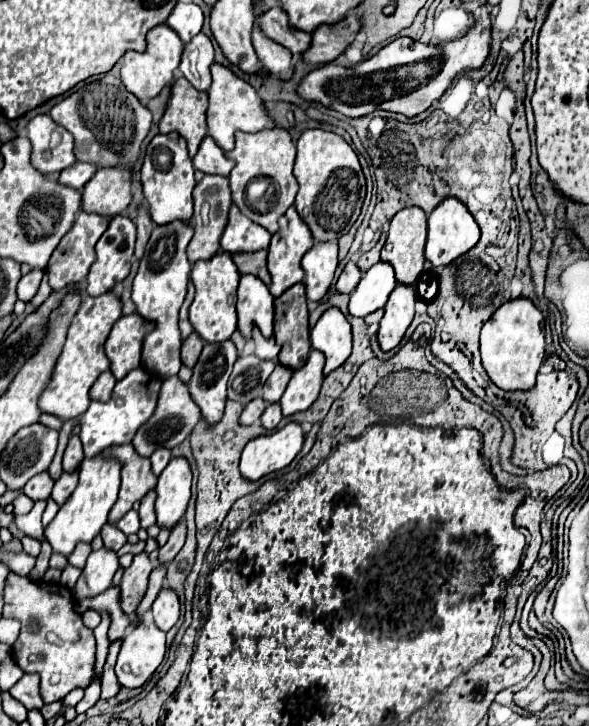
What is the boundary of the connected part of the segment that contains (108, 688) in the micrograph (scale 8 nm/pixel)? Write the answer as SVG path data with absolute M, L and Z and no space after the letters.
M119 640L111 642L111 646L109 646L109 654L107 654L107 660L105 660L105 666L103 666L103 676L101 676L101 698L103 700L107 700L107 698L111 698L119 692L119 682L117 682L117 676L115 676L115 670L113 670L119 648L121 648Z

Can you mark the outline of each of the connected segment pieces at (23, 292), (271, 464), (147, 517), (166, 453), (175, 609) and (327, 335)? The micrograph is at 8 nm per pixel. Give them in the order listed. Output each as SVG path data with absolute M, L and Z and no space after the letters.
M31 270L29 274L25 274L21 280L19 280L19 286L17 286L17 296L19 296L19 300L23 300L23 302L29 302L33 296L35 296L35 292L37 292L37 288L39 288L39 284L41 284L41 278L43 278L43 270Z
M289 422L285 424L281 430L275 430L271 434L263 434L263 436L255 436L251 438L241 454L241 474L249 480L259 480L261 476L269 474L269 472L277 472L281 468L285 468L287 464L291 464L291 460L301 452L305 434L299 422Z
M155 488L151 492L147 492L147 496L143 496L139 516L141 516L143 528L149 528L151 524L155 524Z
M157 448L153 454L151 454L151 466L153 466L153 472L159 476L163 472L163 468L169 464L171 460L171 450L169 448Z
M163 588L157 596L157 600L153 602L153 616L155 616L155 624L161 628L161 630L169 630L177 620L179 620L179 614L181 614L181 602L179 602L179 596L173 588Z
M331 306L321 314L319 322L311 330L311 346L327 356L325 374L339 368L349 358L351 338L351 324L337 306Z

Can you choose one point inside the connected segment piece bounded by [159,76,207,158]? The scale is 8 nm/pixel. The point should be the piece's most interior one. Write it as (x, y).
(185, 112)

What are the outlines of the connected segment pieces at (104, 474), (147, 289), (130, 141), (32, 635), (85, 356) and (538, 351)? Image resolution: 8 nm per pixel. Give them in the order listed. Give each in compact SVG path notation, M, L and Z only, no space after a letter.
M95 456L95 458L83 460L81 472L79 472L79 484L75 492L69 496L69 500L59 508L57 516L45 528L47 542L51 544L55 554L69 556L79 542L91 542L99 534L101 526L107 522L107 514L111 506L117 502L117 492L121 484L119 470L121 466L113 458L103 460L101 456Z
M173 220L171 224L155 226L153 234L147 242L143 260L139 264L139 272L133 280L133 302L137 306L137 312L147 318L155 320L155 330L149 332L143 340L143 366L153 376L165 380L167 376L175 376L181 368L181 336L179 336L179 308L187 294L189 274L191 274L191 262L187 258L187 244L193 236L193 226L183 220Z
M105 74L97 78L97 92L73 92L51 108L51 118L75 136L75 156L97 168L127 166L135 170L141 154L141 142L151 128L151 112L147 106L123 88L121 80Z
M9 572L7 582L5 582L3 600L4 604L7 604L7 606L3 606L3 616L9 616L9 618L15 618L15 620L19 620L19 622L21 622L21 634L19 634L17 642L13 644L13 660L17 662L17 666L19 666L23 672L37 672L37 674L41 676L41 698L43 698L43 702L45 702L45 704L49 704L49 702L61 700L61 698L65 698L65 696L67 696L75 686L83 686L83 688L85 688L85 686L91 682L91 676L93 676L93 662L95 662L95 636L93 636L93 630L89 630L89 628L81 622L81 616L75 612L75 598L73 598L71 590L69 590L67 586L63 586L63 584L43 582L43 580L33 582L33 580L29 580L29 578L25 578L25 576L19 576L19 574L15 574L15 572Z
M113 290L105 292L103 296L83 294L81 308L77 310L77 314L73 316L73 322L69 326L67 342L57 360L51 384L39 398L39 408L43 412L51 412L51 414L59 416L61 420L69 420L69 418L81 416L89 408L89 404L91 404L89 390L91 390L93 382L99 378L101 372L109 370L109 366L111 366L111 362L105 356L103 344L105 344L113 324L121 316L123 316L123 302Z
M515 298L503 302L481 330L481 362L493 380L503 390L529 390L535 386L535 376L545 358L543 314L533 300Z

